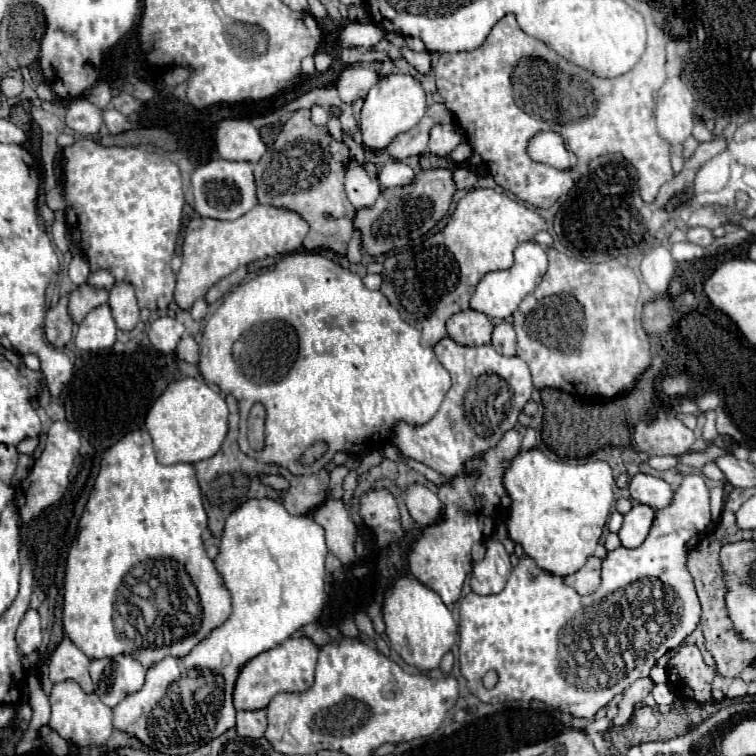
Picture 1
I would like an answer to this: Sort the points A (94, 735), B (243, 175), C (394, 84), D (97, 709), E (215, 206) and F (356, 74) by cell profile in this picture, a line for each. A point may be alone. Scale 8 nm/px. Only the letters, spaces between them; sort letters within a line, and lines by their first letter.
A D
B E
C
F

